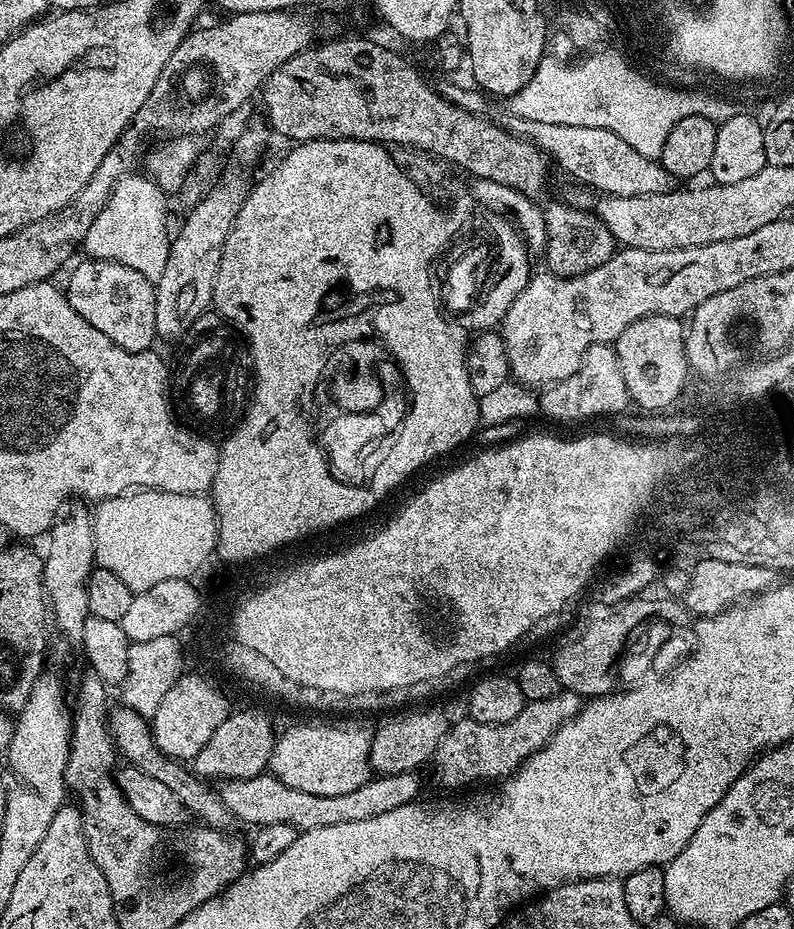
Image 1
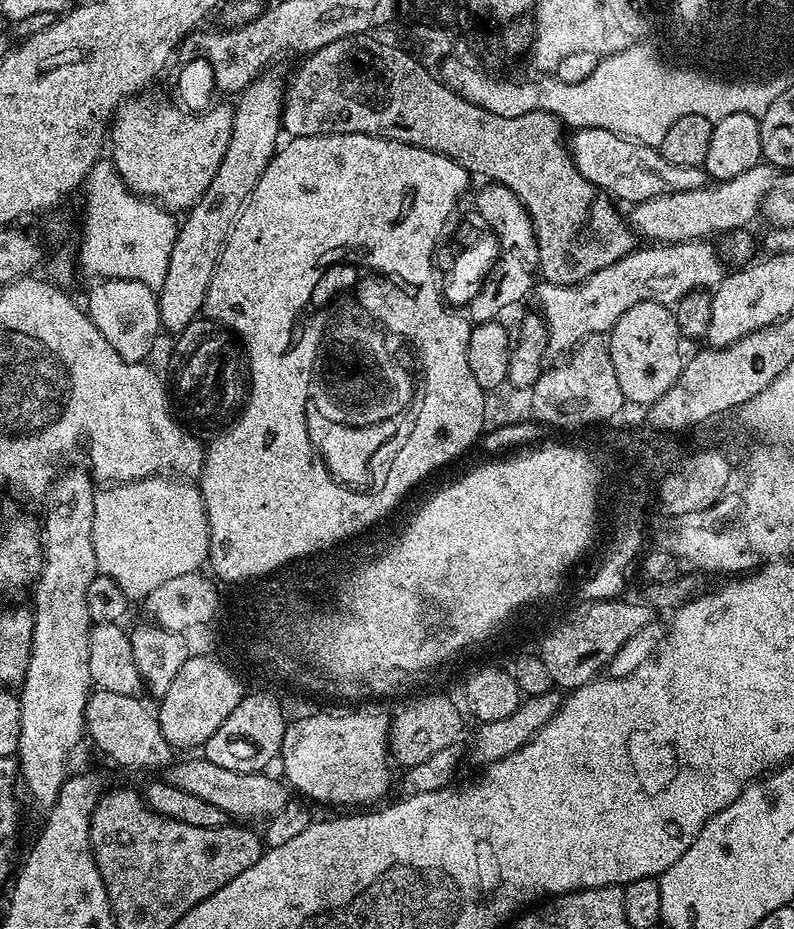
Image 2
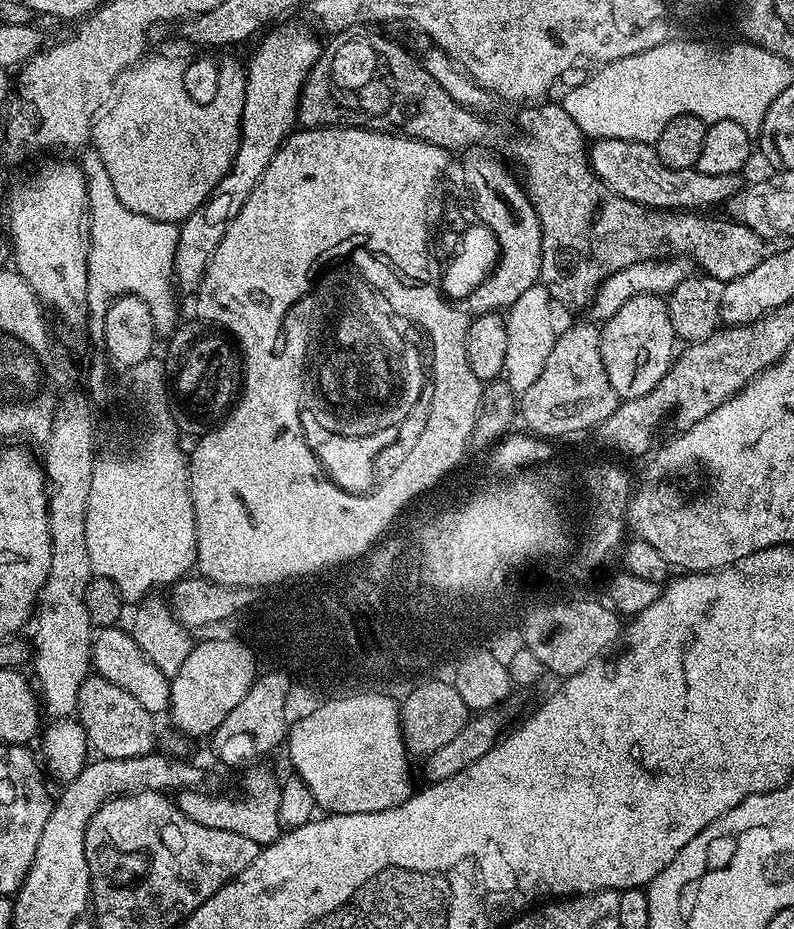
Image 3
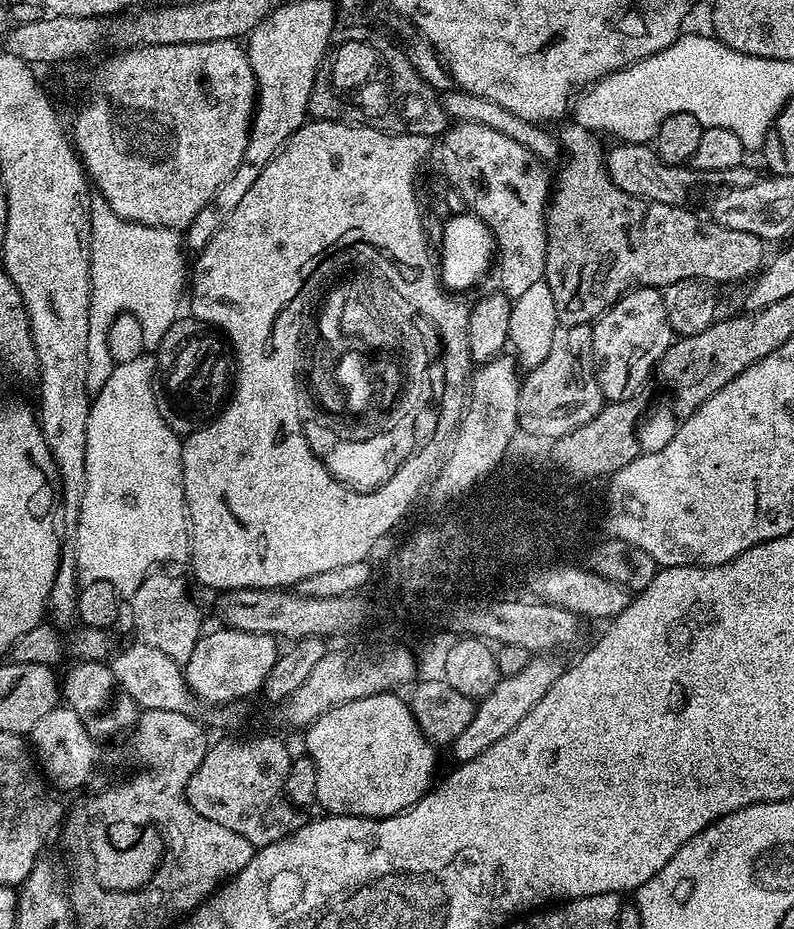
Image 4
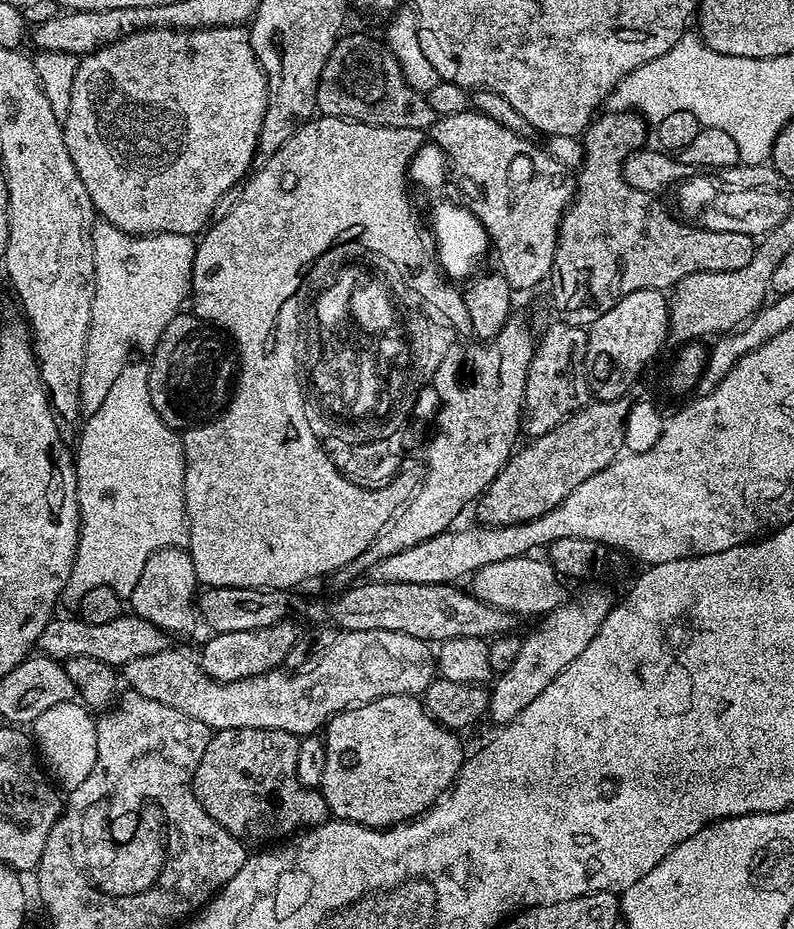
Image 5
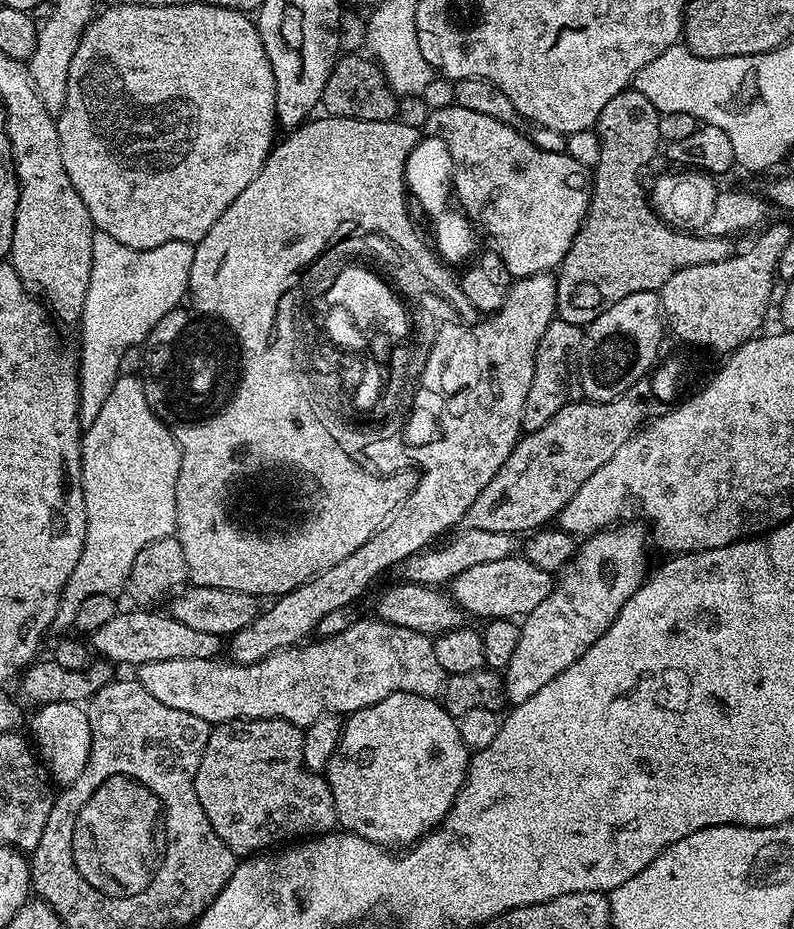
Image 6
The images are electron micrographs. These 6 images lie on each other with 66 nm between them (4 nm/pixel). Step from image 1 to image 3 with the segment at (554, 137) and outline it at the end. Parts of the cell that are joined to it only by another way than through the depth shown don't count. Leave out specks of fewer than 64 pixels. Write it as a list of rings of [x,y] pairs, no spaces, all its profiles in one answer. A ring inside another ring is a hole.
[[[618,138],[595,141],[589,147],[588,162],[596,177],[614,190],[614,194],[661,210],[704,210],[710,204],[724,204],[746,184],[745,177],[740,174],[702,174],[696,167],[671,168],[658,158],[653,145]]]

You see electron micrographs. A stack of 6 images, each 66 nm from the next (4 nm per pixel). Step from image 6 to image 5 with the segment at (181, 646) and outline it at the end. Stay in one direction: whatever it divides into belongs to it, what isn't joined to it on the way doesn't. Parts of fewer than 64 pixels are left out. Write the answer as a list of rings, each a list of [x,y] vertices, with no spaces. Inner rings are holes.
[[[121,614],[115,620],[101,625],[87,623],[73,616],[62,620],[53,618],[39,635],[36,648],[41,655],[61,662],[74,656],[86,656],[110,667],[120,668],[135,658],[165,651],[168,646],[166,640],[168,640],[167,635],[160,628],[131,614]]]

